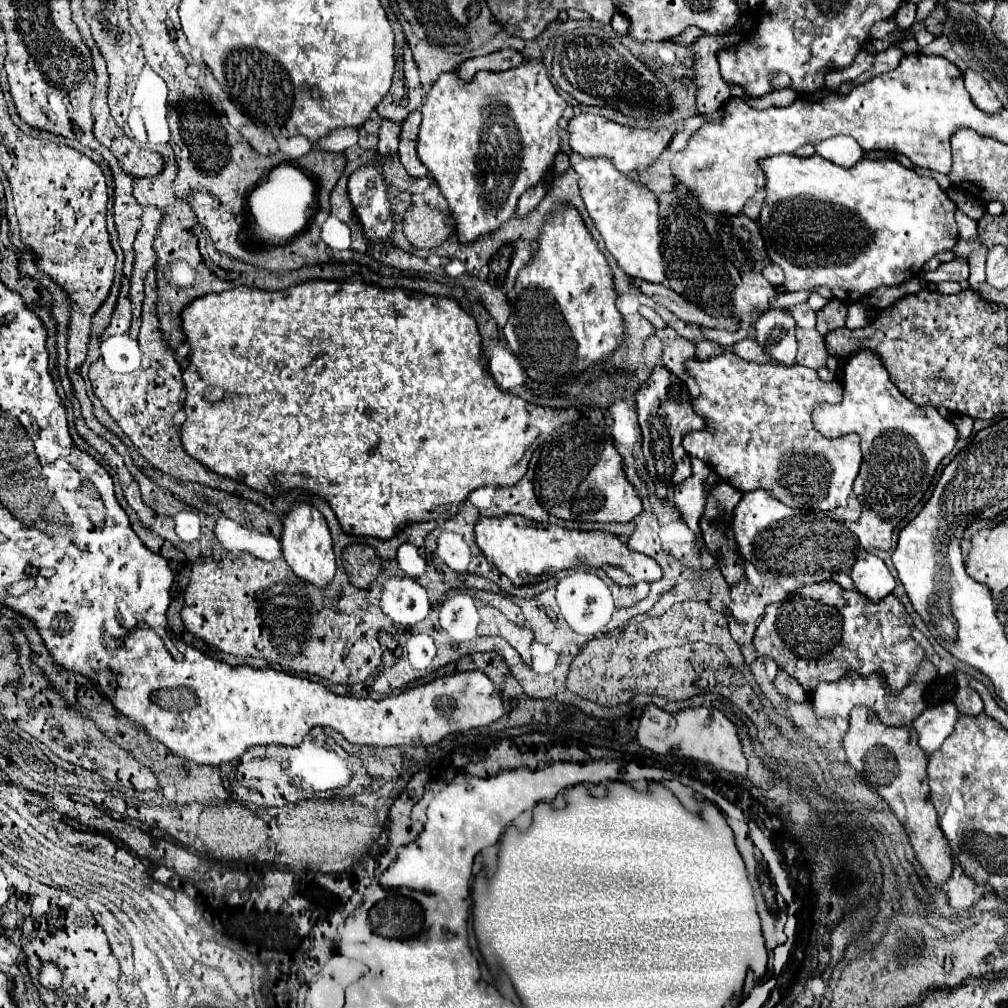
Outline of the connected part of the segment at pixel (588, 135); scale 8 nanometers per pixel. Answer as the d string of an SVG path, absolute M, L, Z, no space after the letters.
M578 113L568 121L568 137L570 137L570 147L572 151L580 153L586 159L596 159L596 157L606 157L612 159L612 163L616 165L618 171L622 171L624 175L632 175L640 169L646 169L650 165L654 165L660 157L660 153L668 147L670 139L672 139L672 131L670 129L636 129L636 127L628 127L628 125L620 125L616 121L610 121L604 115L592 115L592 113Z

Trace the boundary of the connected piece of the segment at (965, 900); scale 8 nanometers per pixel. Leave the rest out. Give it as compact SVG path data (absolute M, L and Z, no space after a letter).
M960 863L954 865L954 871L946 883L946 895L956 917L962 917L984 891L984 883L976 883L972 877L968 877Z

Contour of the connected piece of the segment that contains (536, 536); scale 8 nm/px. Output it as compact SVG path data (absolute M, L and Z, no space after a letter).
M502 515L484 517L476 525L476 543L482 553L494 561L494 565L516 585L526 585L536 581L540 575L552 577L562 569L586 563L590 567L604 569L606 575L618 585L636 585L640 581L658 581L662 577L660 565L638 551L628 549L616 535L606 531L580 531L564 529L558 525L540 527L532 519L522 515Z

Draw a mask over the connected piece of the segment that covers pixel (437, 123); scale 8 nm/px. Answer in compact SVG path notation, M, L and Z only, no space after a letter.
M524 61L520 67L516 69L508 69L508 71L478 71L474 75L472 81L464 81L456 71L450 71L450 73L444 73L440 75L430 93L426 95L426 101L424 101L424 107L422 107L422 125L420 125L420 133L418 133L418 157L420 161L428 167L430 175L438 181L438 187L440 191L444 193L448 205L450 205L450 213L456 221L456 233L458 233L458 239L460 243L472 243L476 241L480 235L486 235L486 233L492 233L494 229L498 229L502 223L506 223L508 219L512 219L514 211L516 211L516 205L518 205L518 199L520 195L536 185L548 171L548 167L554 163L554 155L560 151L560 139L558 139L558 131L560 131L560 117L566 109L566 101L564 97L556 91L556 87L552 85L552 81L548 79L548 73L546 73L546 67L542 63L534 63L534 61Z

